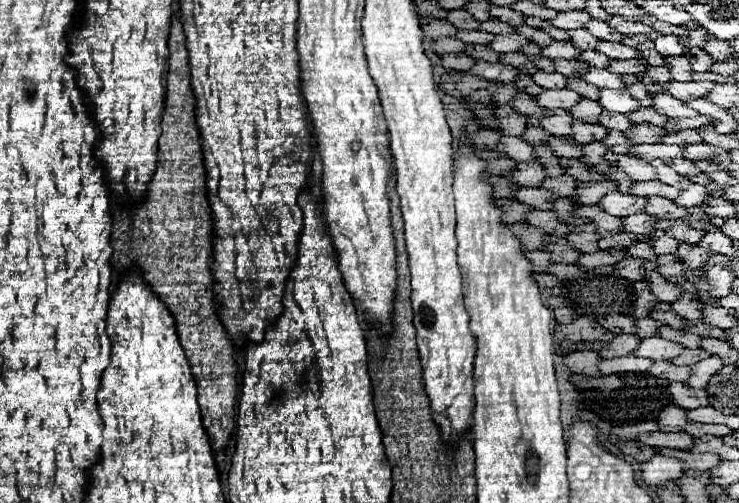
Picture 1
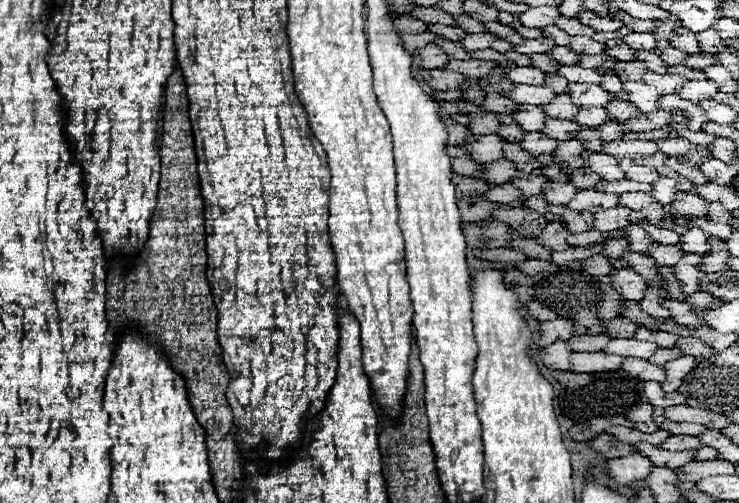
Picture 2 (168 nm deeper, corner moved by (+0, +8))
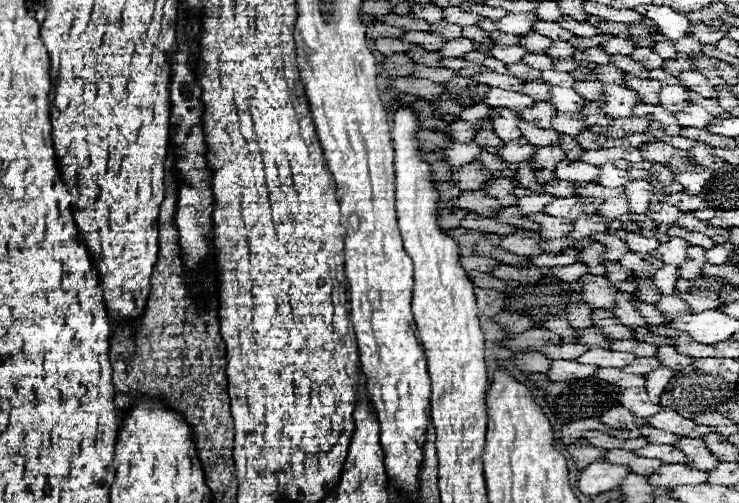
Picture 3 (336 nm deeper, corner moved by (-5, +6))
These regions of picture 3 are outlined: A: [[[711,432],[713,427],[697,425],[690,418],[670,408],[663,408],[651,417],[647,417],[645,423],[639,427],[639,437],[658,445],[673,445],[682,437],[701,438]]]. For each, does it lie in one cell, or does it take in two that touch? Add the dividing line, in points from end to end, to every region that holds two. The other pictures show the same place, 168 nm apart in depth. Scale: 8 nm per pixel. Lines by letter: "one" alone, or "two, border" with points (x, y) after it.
A: two, border (645, 423), (663, 430), (681, 437)

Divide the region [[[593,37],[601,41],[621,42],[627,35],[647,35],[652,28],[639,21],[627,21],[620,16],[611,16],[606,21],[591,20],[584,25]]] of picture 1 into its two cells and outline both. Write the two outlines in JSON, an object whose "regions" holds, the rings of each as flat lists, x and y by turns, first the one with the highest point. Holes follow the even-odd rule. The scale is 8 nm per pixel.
{"regions":[[[611,16,611,19,606,20,609,27,617,30,618,33,622,33,622,35,647,35,652,31,652,28,644,25,639,21,627,21,625,18,620,16]],[[591,20,591,22,585,23,584,29,587,29,593,37,601,41,621,42,626,37,609,27,606,21]]]}

